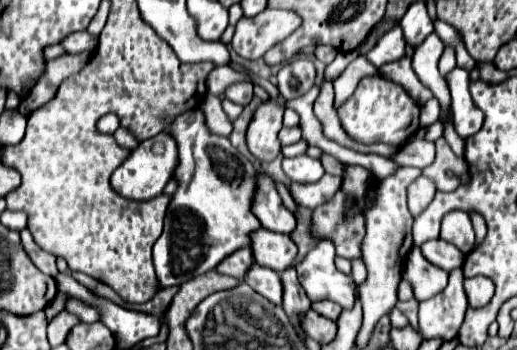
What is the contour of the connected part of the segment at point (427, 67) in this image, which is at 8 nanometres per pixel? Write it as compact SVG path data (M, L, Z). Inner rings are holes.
M432 33L420 45L414 47L412 67L416 75L422 77L422 83L430 87L434 97L438 99L441 106L439 120L445 124L451 118L451 97L448 85L438 70L440 55L442 55L442 39L436 33Z

